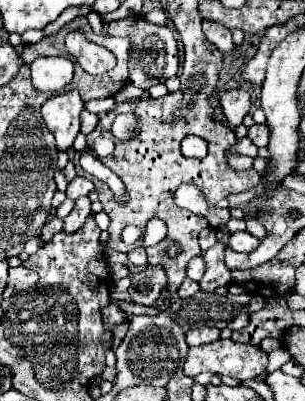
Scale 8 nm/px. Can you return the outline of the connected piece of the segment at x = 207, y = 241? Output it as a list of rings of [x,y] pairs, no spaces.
[[[205,228],[201,230],[198,236],[198,242],[201,247],[202,254],[211,248],[216,242],[216,229],[214,228]]]

